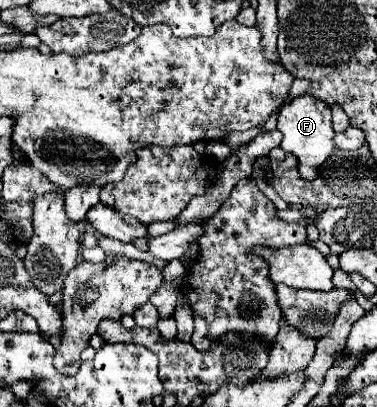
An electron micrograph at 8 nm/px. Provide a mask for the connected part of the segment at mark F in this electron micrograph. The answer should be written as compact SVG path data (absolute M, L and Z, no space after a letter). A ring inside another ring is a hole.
M303 94L293 98L289 104L285 104L277 114L277 130L281 130L283 140L281 148L285 152L291 152L299 160L299 172L305 180L313 180L315 170L333 154L333 126L331 126L331 108L329 104L313 98L311 94Z

